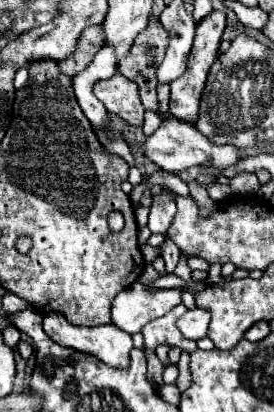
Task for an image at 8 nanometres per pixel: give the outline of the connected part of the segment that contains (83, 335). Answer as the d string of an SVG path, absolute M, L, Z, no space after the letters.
M49 312L47 316L43 316L43 330L57 344L61 344L65 348L73 348L73 350L85 352L85 354L91 354L91 356L97 356L99 360L103 360L105 364L109 364L113 368L127 368L127 364L129 364L129 350L133 348L133 340L131 340L131 336L127 332L121 332L113 324L95 326L95 328L75 326L63 314Z

